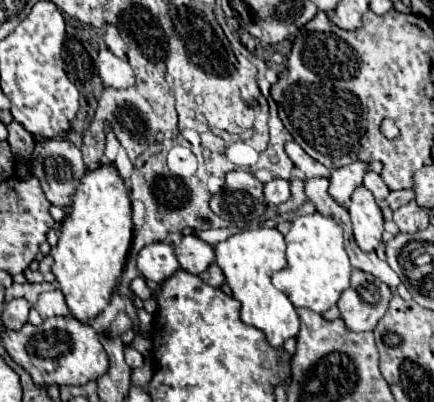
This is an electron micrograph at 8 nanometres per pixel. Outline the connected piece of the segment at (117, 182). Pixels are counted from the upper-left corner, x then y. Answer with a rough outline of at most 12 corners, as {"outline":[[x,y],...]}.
{"outline":[[114,166],[80,180],[52,248],[70,316],[110,304],[132,242]]}

